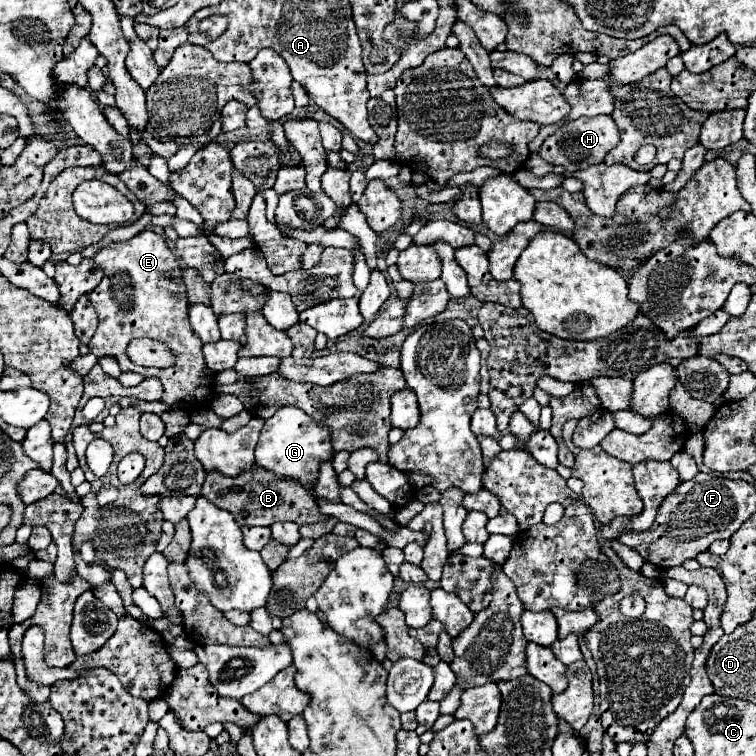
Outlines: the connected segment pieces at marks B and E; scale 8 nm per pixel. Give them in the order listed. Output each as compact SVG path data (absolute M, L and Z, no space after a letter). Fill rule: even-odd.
M259 466L247 470L239 478L225 478L217 472L209 472L201 494L217 508L231 512L239 526L269 526L275 524L277 520L295 522L297 526L303 526L303 524L325 522L329 518L319 512L315 498L305 488L301 488L301 484L275 478L273 472L261 470Z
M139 232L127 242L111 244L95 254L97 264L103 266L105 278L101 284L89 294L89 300L99 316L99 326L95 336L89 342L91 352L97 358L111 356L115 358L123 370L137 372L141 376L155 376L163 384L163 396L161 402L167 406L185 406L191 410L207 408L207 402L213 396L213 384L207 376L207 366L201 354L203 342L193 336L193 330L187 320L187 296L185 286L181 284L181 266L177 262L177 256L169 250L167 242L151 232ZM133 338L153 338L161 340L171 348L171 352L177 356L177 362L173 368L159 370L159 368L145 368L135 366L127 354L125 348Z

